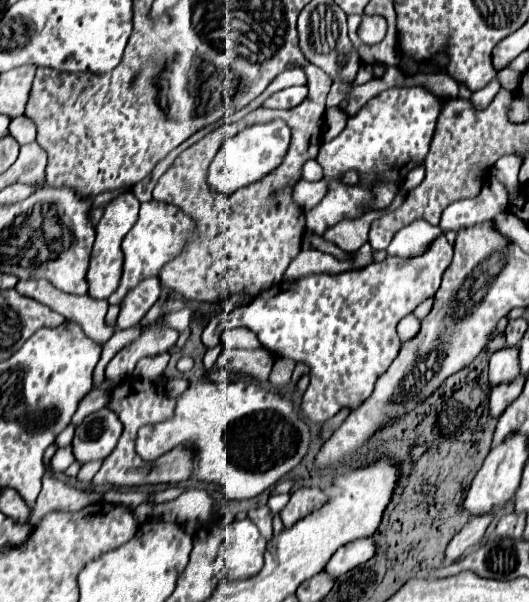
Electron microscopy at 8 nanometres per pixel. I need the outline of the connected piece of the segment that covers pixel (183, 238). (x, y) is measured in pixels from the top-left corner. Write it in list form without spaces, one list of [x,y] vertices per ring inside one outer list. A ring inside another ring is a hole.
[[[158,200],[142,202],[138,222],[132,226],[132,230],[122,240],[124,274],[122,274],[118,290],[108,298],[108,302],[120,304],[124,300],[124,296],[132,288],[136,288],[142,280],[146,280],[150,276],[160,276],[160,270],[168,262],[172,262],[180,252],[184,252],[188,240],[194,234],[194,228],[196,228],[196,224],[194,224],[192,216],[188,216],[184,210],[180,210],[172,204],[166,204],[166,202],[158,202]]]

